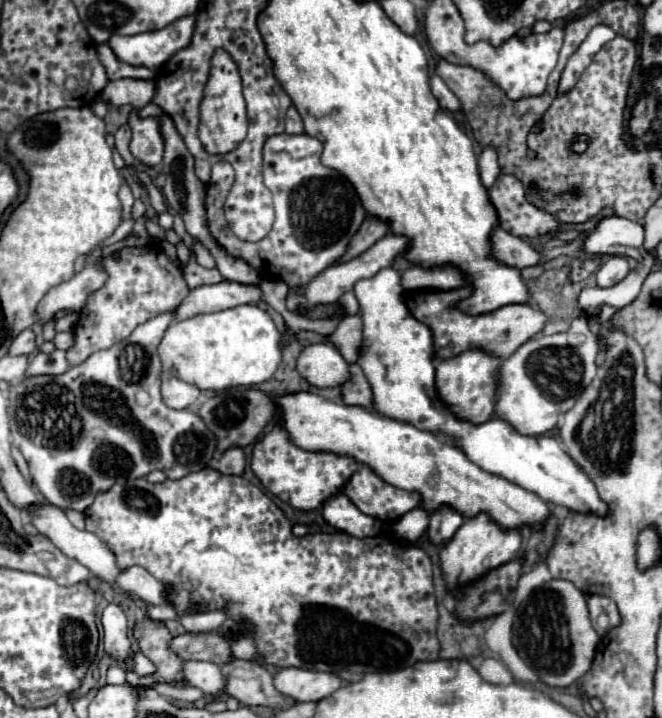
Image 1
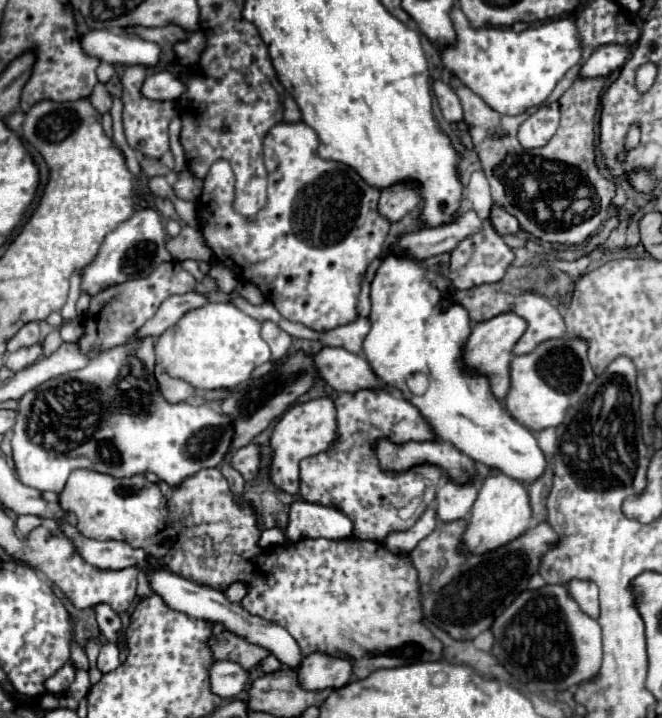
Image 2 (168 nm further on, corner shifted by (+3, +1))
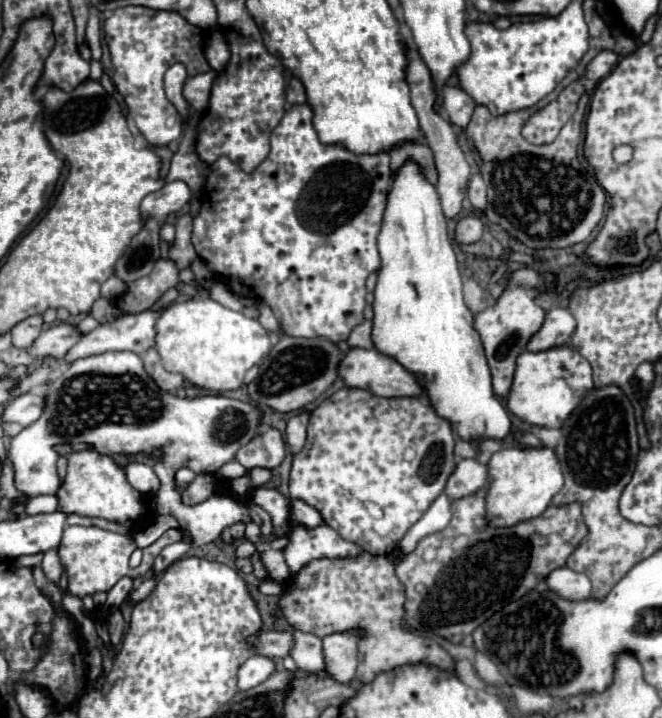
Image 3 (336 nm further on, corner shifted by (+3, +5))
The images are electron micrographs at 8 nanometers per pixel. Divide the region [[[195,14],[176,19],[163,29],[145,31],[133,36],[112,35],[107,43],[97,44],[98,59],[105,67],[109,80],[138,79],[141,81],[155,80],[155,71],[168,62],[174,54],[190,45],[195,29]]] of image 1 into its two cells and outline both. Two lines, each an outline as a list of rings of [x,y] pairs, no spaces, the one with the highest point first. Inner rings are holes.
[[[195,14],[186,15],[176,19],[170,25],[166,25],[163,29],[154,31],[145,31],[133,36],[112,35],[107,45],[114,50],[114,54],[118,57],[119,61],[128,63],[129,65],[142,66],[157,71],[162,64],[168,62],[174,54],[190,45],[192,40],[193,31],[195,29]]]
[[[107,43],[97,44],[98,59],[105,67],[106,75],[109,80],[118,79],[138,79],[141,81],[155,80],[155,71],[147,67],[129,65],[119,61],[114,50]]]

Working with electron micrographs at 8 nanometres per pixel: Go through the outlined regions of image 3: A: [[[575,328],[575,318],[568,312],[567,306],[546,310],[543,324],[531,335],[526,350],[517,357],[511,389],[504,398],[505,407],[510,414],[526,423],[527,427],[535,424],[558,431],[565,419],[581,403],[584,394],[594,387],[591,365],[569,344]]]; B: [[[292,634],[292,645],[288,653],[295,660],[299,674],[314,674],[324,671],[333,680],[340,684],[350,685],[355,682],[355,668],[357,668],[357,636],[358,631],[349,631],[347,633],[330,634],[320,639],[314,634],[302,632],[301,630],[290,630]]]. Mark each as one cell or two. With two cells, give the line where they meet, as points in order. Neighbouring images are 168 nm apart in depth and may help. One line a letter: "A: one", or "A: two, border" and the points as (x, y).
A: two, border (568, 344), (554, 345), (538, 351), (526, 350)
B: two, border (322, 639), (321, 650), (324, 670)

